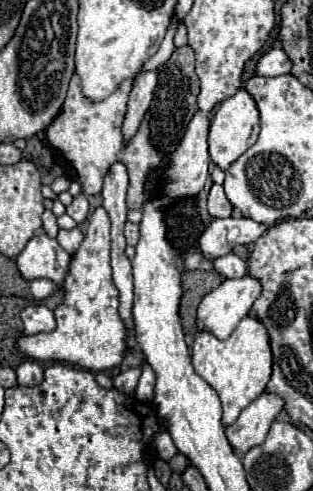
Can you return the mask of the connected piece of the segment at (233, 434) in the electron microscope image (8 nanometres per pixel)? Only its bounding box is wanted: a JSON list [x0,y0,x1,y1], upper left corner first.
[225,394,283,454]

